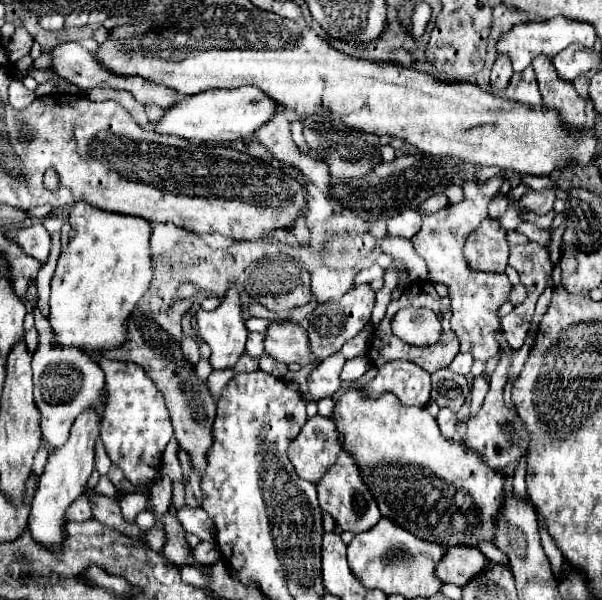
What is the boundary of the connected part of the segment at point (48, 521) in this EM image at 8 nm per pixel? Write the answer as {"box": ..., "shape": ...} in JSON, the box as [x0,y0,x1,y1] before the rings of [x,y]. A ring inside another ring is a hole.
{"box":[28,408,102,550],"shape":[[[86,408],[76,418],[66,444],[56,448],[48,456],[44,472],[38,478],[38,488],[32,500],[32,512],[30,512],[28,526],[36,542],[50,546],[50,550],[58,550],[58,546],[62,546],[66,538],[64,512],[86,490],[86,482],[94,470],[94,446],[96,446],[96,440],[100,438],[100,428],[102,428],[102,416],[94,408]]]}

